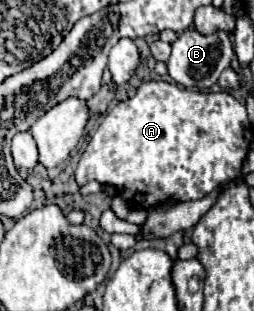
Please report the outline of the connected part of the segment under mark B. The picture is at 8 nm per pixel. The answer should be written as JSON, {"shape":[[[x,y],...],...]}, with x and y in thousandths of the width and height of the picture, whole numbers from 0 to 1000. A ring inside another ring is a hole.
{"shape":[[[728,96],[681,135],[681,167],[673,186],[657,193],[665,244],[728,283],[783,283],[783,289],[831,283],[839,270],[854,270],[862,238],[909,206],[917,174],[925,167],[917,167],[909,116],[886,96],[854,96],[839,109],[783,109],[776,96]]]}

